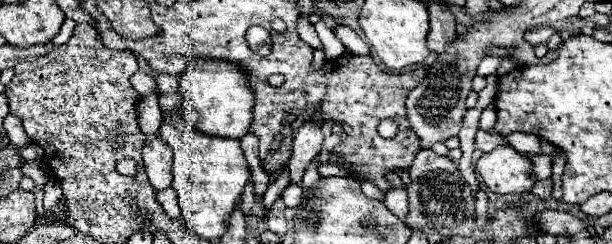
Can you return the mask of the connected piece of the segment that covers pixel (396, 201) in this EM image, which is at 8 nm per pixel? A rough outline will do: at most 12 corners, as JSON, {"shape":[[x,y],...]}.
{"shape":[[406,189],[388,191],[386,205],[408,225]]}

